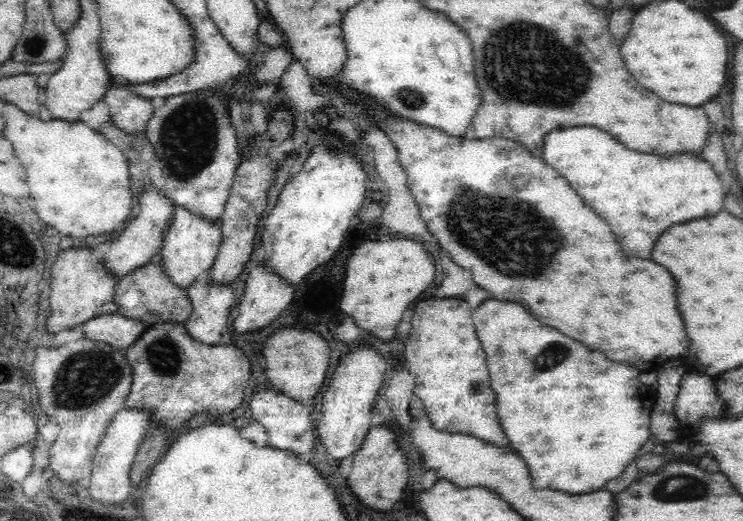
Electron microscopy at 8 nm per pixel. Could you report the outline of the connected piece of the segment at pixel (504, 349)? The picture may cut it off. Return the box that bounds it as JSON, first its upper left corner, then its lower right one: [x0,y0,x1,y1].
[472,298,656,494]

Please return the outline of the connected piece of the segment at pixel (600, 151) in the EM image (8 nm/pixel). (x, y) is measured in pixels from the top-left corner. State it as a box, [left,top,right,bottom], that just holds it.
[538,126,726,260]

